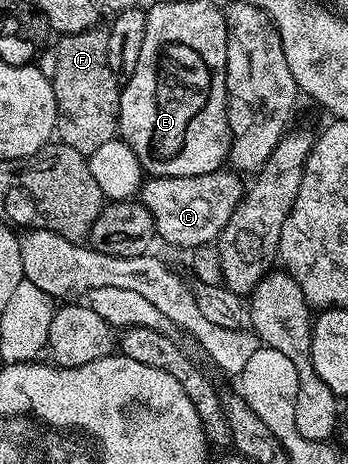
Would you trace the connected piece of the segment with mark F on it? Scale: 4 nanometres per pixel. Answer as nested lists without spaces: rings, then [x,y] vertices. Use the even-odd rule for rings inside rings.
[[[94,28],[58,37],[56,42],[57,59],[51,69],[57,101],[55,134],[60,141],[88,156],[95,152],[95,148],[107,144],[119,134],[117,121],[122,83],[117,71],[111,68],[107,56],[109,35],[104,29]]]

